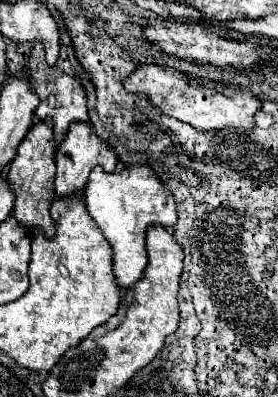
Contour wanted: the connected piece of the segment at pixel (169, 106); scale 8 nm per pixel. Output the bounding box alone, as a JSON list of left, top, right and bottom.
[123,64,261,130]

